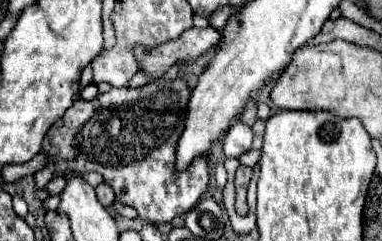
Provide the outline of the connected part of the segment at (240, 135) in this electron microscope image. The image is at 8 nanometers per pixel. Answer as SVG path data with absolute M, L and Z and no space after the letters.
M235 122L225 136L223 142L223 150L227 158L239 158L243 152L247 152L251 148L251 140L253 140L253 132L249 126L245 126L243 122Z

